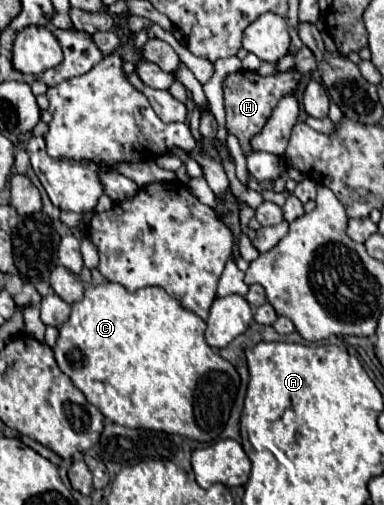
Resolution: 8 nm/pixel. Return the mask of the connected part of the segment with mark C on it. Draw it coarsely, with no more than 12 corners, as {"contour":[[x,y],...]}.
{"contour":[[163,287],[85,289],[59,369],[113,423],[219,439],[241,379]]}

